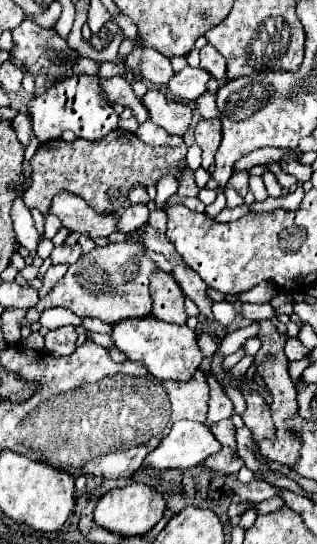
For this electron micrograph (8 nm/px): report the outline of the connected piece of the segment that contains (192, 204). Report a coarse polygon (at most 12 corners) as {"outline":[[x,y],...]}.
{"outline":[[174,194],[166,208],[181,202],[190,210],[203,213],[205,204],[197,197],[182,197]]}

